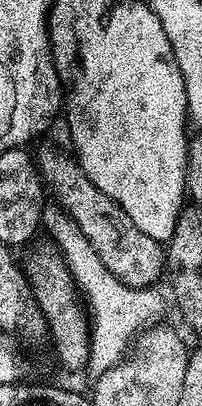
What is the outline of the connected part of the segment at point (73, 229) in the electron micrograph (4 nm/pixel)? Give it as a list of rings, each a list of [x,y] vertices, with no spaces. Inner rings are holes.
[[[57,205],[45,206],[41,222],[48,225],[54,236],[63,242],[67,250],[68,261],[75,268],[75,273],[82,279],[83,286],[87,288],[89,307],[94,313],[95,326],[92,345],[90,346],[89,374],[96,376],[101,374],[106,367],[117,363],[129,347],[130,339],[143,329],[160,321],[167,312],[167,305],[157,288],[134,288],[123,286],[110,271],[106,271],[106,263],[98,259],[90,239],[86,235],[86,229],[78,223],[74,223],[71,215]]]

